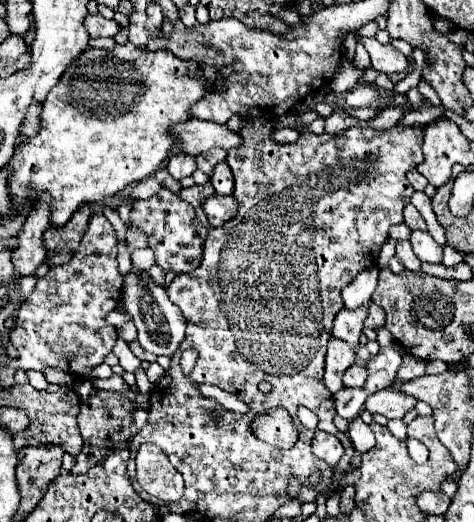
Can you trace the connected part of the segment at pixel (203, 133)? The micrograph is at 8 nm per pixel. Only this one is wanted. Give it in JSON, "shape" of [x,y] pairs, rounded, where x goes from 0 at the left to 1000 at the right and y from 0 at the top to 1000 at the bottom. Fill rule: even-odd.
{"shape":[[[411,224],[390,236],[373,236],[369,243],[357,247],[357,255],[378,270],[382,289],[399,297],[424,297],[428,289],[441,289],[449,282],[483,289],[508,278],[504,255],[483,251],[475,239],[449,232],[424,232]]]}

